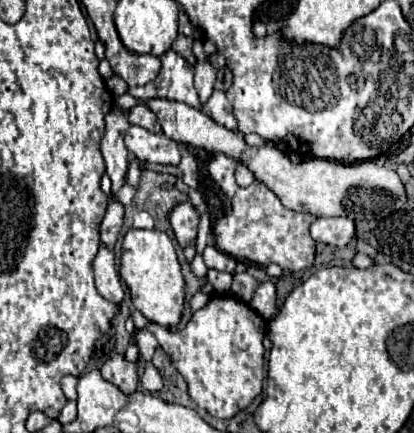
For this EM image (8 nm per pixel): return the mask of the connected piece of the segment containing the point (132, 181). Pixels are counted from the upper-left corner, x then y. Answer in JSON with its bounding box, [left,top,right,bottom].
[126,158,140,188]

